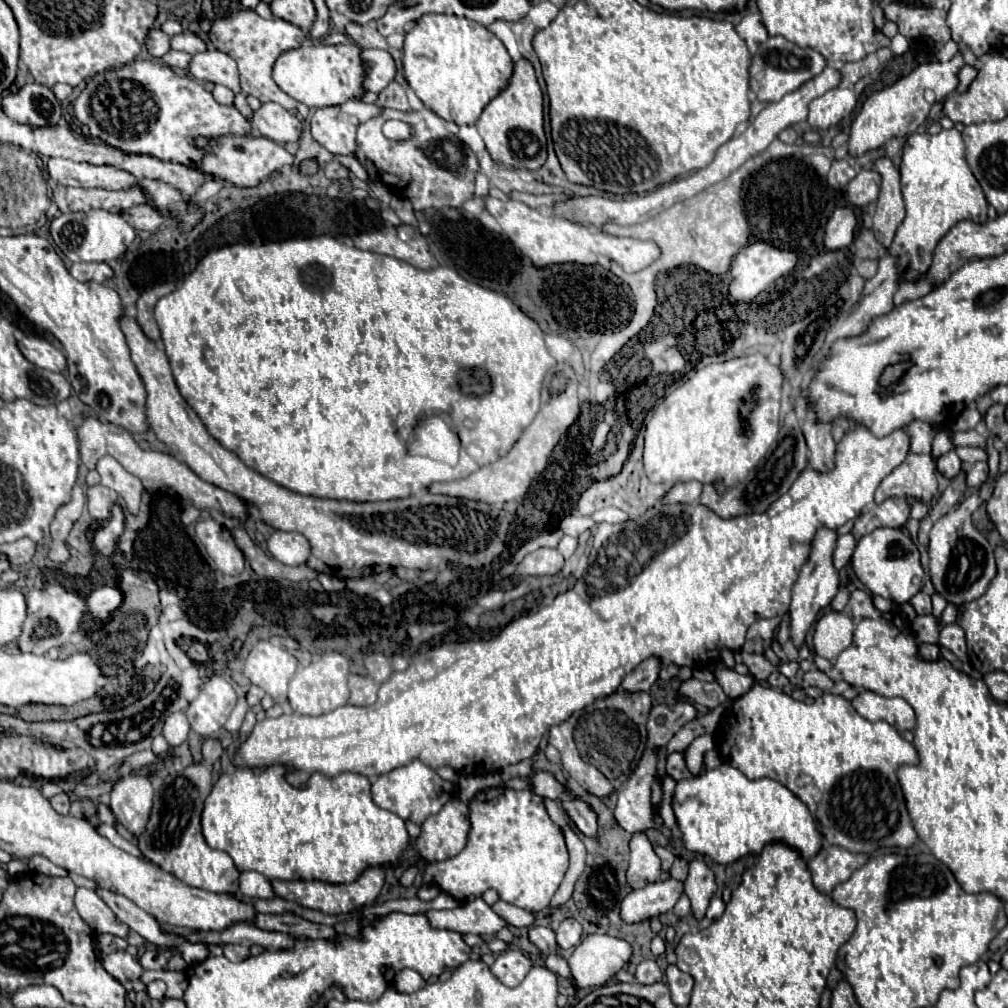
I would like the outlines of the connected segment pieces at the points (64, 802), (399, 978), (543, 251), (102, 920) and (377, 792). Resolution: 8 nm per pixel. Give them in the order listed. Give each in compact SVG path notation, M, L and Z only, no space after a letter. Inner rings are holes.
M57 794L51 798L51 806L59 814L69 814L69 796L67 794Z
M405 968L405 970L401 970L398 972L391 986L397 990L397 992L403 992L404 994L411 994L419 990L419 988L423 988L427 982L425 982L425 978L419 974L419 972L415 972L415 970L411 970L411 968Z
M487 196L485 208L489 214L493 214L497 218L497 222L501 224L501 228L505 230L505 234L509 236L513 246L519 248L523 254L527 254L537 268L545 268L551 264L565 264L565 262L597 264L597 258L605 256L607 260L617 262L625 272L633 274L633 272L639 272L639 270L651 266L661 256L661 248L651 240L609 236L601 230L591 230L591 228L573 224L559 216L543 216L537 210L533 210L521 202L509 200L509 198L501 200L501 198Z
M77 888L75 894L75 906L79 916L91 926L93 932L97 934L115 934L121 938L127 938L129 926L123 924L113 912L111 908L97 896L97 892L87 890L87 888Z
M413 760L409 766L401 766L387 774L381 774L371 784L371 796L373 796L373 802L383 810L389 810L403 820L409 818L415 824L423 824L423 820L429 814L439 812L439 808L451 798L445 786L451 786L451 784L445 782L433 768L425 766L421 760Z

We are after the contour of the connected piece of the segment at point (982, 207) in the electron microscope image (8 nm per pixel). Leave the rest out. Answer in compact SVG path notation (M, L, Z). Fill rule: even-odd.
M955 128L941 130L935 136L915 132L907 138L901 160L901 190L907 216L897 228L889 252L897 256L901 276L919 280L929 270L933 250L949 228L959 220L987 220L987 198L965 162L965 144Z

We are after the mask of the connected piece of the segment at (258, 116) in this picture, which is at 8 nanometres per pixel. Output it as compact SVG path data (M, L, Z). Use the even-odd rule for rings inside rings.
M267 102L255 112L255 130L265 138L275 140L277 144L287 144L301 138L303 126L291 112L287 112L279 104Z

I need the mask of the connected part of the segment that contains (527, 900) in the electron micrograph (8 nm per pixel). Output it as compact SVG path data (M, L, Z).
M499 786L479 792L469 804L471 832L467 846L445 862L429 864L423 872L423 884L441 888L459 904L493 888L503 902L533 914L545 910L569 868L569 852L563 830L549 818L543 798L529 790Z

